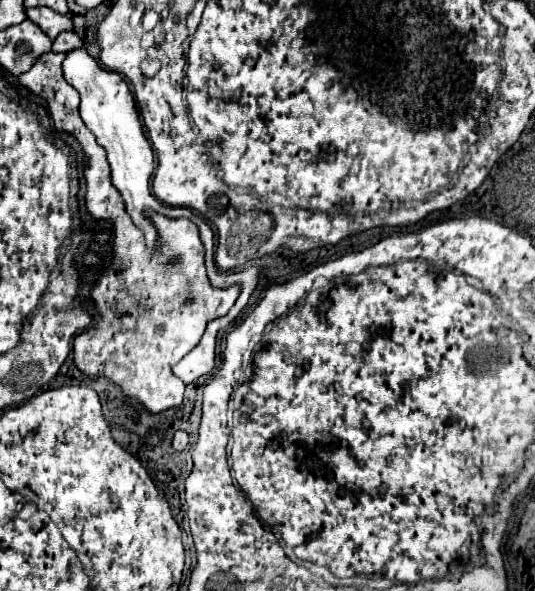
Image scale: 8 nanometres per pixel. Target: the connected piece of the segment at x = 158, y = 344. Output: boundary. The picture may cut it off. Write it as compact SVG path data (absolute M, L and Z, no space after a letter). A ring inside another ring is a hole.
M48 52L48 54L42 54L42 56L40 56L40 58L38 58L38 62L36 62L36 64L34 64L34 66L32 66L32 70L30 70L30 72L28 72L28 74L22 74L22 76L20 76L20 78L18 78L18 82L20 82L20 84L22 84L22 86L24 86L24 88L28 88L28 90L30 90L30 92L32 92L32 94L36 94L36 96L40 96L40 98L42 98L42 100L46 100L46 102L48 102L48 110L50 110L50 116L52 116L52 122L54 122L54 128L56 128L56 132L66 132L66 134L70 134L70 136L74 136L74 138L76 138L76 140L78 140L78 142L80 142L80 146L82 146L82 148L84 148L84 154L86 154L86 158L88 158L88 166L86 166L86 170L84 170L84 180L86 180L86 194L84 194L84 200L86 200L86 210L88 210L88 214L90 214L90 216L92 216L92 218L94 218L94 220L96 220L96 222L106 222L106 224L110 224L110 226L114 226L114 228L112 228L112 234L116 234L116 232L118 232L118 230L120 230L120 244L114 244L114 246L112 246L112 252L114 252L114 258L112 258L112 266L110 266L110 276L106 276L106 280L97 280L94 288L92 288L92 292L90 292L90 298L92 298L92 300L96 304L98 312L100 313L100 322L98 322L98 324L96 324L96 326L91 327L88 330L86 330L86 332L82 332L82 334L80 334L80 336L76 336L76 338L74 339L74 348L73 348L74 364L76 364L76 368L78 368L78 370L80 370L80 372L82 372L82 374L84 374L84 376L104 376L104 378L108 378L108 380L110 380L110 382L114 382L114 384L116 384L116 386L120 386L120 390L122 390L122 394L124 394L124 398L134 398L134 400L138 400L138 402L140 402L140 404L142 404L142 406L144 406L144 408L146 408L146 410L148 410L148 412L152 412L152 414L158 414L158 412L164 412L164 410L170 410L170 408L174 408L174 406L180 406L180 404L182 404L182 396L184 396L184 382L182 382L182 380L180 380L180 378L176 378L176 376L174 376L174 374L172 374L172 366L176 366L176 364L178 364L178 362L180 362L180 360L182 360L182 358L184 358L184 356L186 356L186 354L188 354L188 352L190 352L190 350L192 350L192 348L194 348L194 346L196 346L196 344L198 344L198 342L200 342L200 336L202 336L202 334L204 334L204 328L206 328L206 324L208 324L208 322L210 322L210 320L214 320L214 318L220 318L220 316L226 316L226 314L228 314L228 310L230 310L230 308L232 308L232 306L234 306L234 302L236 302L236 298L238 298L238 294L240 294L240 286L230 286L230 288L214 288L214 286L212 286L212 284L210 284L210 280L208 280L208 276L206 276L206 268L204 268L205 250L204 250L203 244L200 240L199 231L198 231L197 226L193 222L190 222L189 219L186 219L186 218L171 219L171 218L168 218L164 215L155 213L154 211L151 212L151 213L146 214L146 216L148 216L148 218L151 218L154 226L156 227L156 229L158 231L157 252L152 254L152 252L150 252L150 250L148 250L148 248L146 248L146 246L144 246L144 238L142 238L142 230L140 230L140 228L138 228L138 226L136 226L136 224L134 224L134 222L132 222L132 220L130 220L130 218L128 218L128 214L126 214L126 210L124 210L124 200L122 200L122 198L120 198L120 192L118 192L118 190L116 190L116 188L114 188L114 186L112 186L112 182L110 182L110 170L108 170L108 162L106 162L106 154L104 154L104 148L102 148L102 146L98 146L98 142L96 142L96 138L94 138L94 134L92 134L92 132L90 132L90 130L88 130L88 128L86 128L86 126L84 126L84 122L82 122L82 118L80 118L80 114L78 114L78 94L76 94L76 90L74 90L74 88L72 88L72 86L70 86L70 84L68 84L68 82L66 82L66 80L64 80L64 76L62 76L62 62L64 62L64 58L66 58L66 54L52 54L52 52ZM122 292L128 292L128 294L130 294L130 296L134 296L134 300L140 300L140 298L144 298L144 300L146 300L146 304L148 304L148 306L150 306L150 310L148 310L148 312L144 312L144 314L142 314L142 316L140 316L140 318L138 318L138 320L134 320L134 318L132 318L132 316L122 316L122 318L118 318L118 316L116 316L116 318L114 318L114 316L112 316L112 314L116 314L116 312L115 312L115 304L112 304L112 302L115 303L115 299L116 299L117 295L120 294L120 296L122 296ZM160 308L162 308L162 310L164 310L164 308L166 308L166 310L170 310L170 312L172 312L172 314L160 314Z

